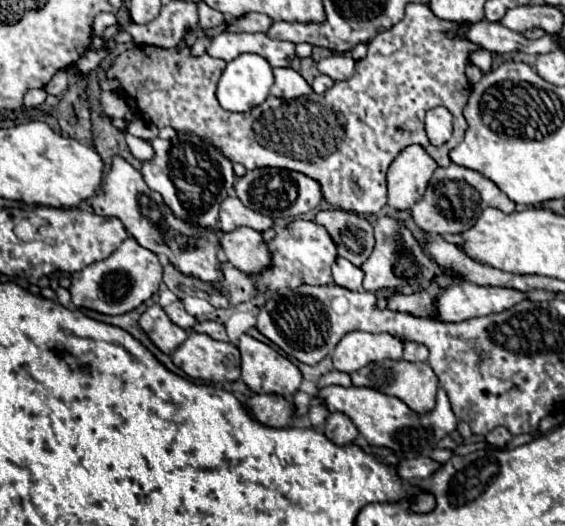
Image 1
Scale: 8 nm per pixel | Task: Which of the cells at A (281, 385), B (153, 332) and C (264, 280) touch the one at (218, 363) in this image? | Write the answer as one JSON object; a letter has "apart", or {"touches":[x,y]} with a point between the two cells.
{"A":{"touches":[240,360]},"B":{"touches":[180,344]},"C":"apart"}

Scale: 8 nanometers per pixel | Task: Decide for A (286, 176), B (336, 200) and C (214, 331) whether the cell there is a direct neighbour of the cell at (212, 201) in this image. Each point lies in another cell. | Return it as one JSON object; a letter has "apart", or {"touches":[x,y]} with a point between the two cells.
{"A":{"touches":[233,186]},"B":{"touches":[209,144]},"C":"apart"}

